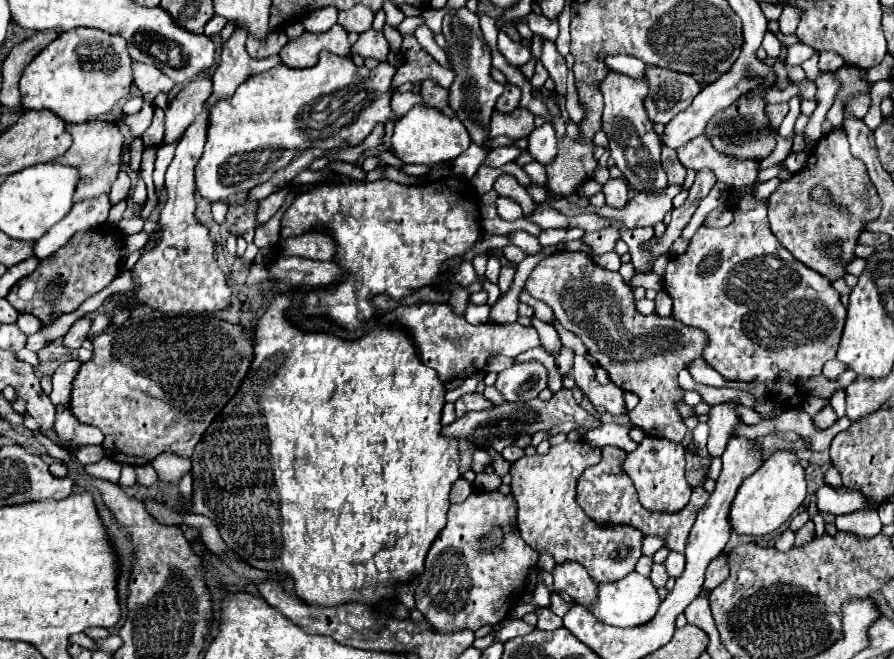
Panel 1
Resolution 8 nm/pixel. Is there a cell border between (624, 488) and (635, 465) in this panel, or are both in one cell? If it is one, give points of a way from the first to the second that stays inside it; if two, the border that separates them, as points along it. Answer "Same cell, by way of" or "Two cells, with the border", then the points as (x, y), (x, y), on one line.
Two cells, with the border (629, 454), (626, 457), (626, 461), (624, 461), (623, 467), (636, 486), (642, 506), (656, 511), (674, 511)

